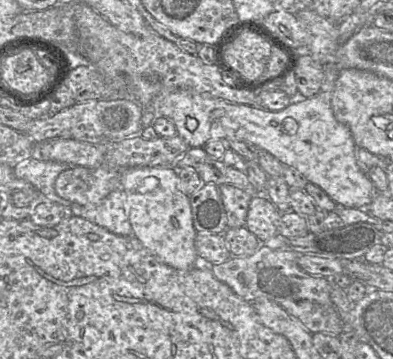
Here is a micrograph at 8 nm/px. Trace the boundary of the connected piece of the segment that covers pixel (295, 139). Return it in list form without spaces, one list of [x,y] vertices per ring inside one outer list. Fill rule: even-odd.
[[[325,68],[325,82],[321,92],[303,101],[293,101],[280,111],[268,111],[257,106],[232,103],[189,91],[175,91],[159,95],[149,107],[154,109],[157,115],[171,119],[176,126],[177,135],[190,148],[203,147],[210,140],[238,140],[253,144],[274,156],[284,165],[299,172],[309,183],[320,187],[338,206],[366,208],[375,195],[374,185],[358,166],[357,147],[349,129],[334,116],[331,106],[333,88],[334,83],[327,84]]]

